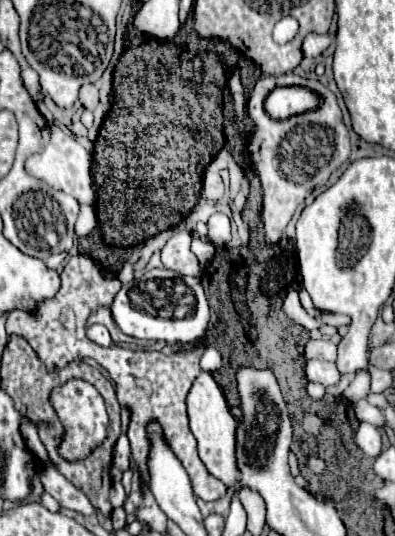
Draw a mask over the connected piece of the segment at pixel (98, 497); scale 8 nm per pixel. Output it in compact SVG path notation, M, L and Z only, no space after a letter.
M120 404L116 408L108 406L110 424L104 442L84 460L76 460L74 466L58 466L58 470L84 494L88 494L90 502L102 510L106 516L112 512L108 490L112 488L110 480L110 464L112 464L112 450L120 436Z

